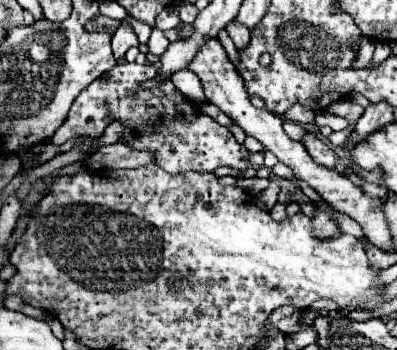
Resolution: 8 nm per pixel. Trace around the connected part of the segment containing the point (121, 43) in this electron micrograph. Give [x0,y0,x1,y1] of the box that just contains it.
[112,22,140,60]

